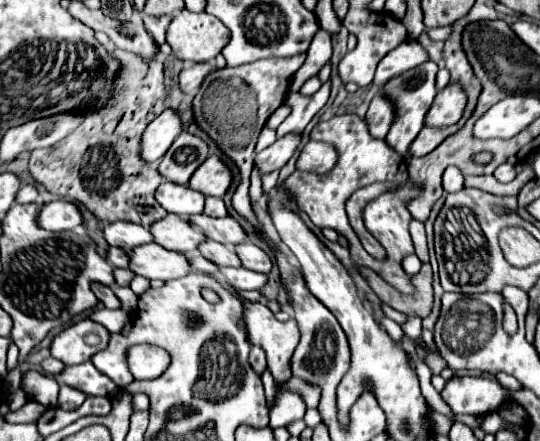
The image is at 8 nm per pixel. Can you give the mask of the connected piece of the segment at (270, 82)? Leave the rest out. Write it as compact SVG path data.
M305 55L291 59L261 59L249 65L217 69L209 75L209 113L195 113L195 121L201 129L205 129L223 153L237 163L241 171L241 185L233 195L233 209L251 225L257 225L249 201L249 175L255 161L255 143L269 115L283 103L291 77L303 61Z

